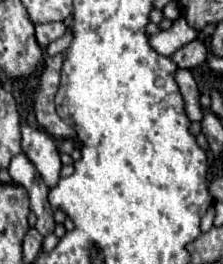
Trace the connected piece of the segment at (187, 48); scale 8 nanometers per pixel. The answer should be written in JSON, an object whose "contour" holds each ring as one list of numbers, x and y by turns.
{"contour":[[192,41,188,45,184,45,182,49,178,49,172,55,172,61,180,67,180,69,192,69,200,63,206,61,206,45,202,41]]}

